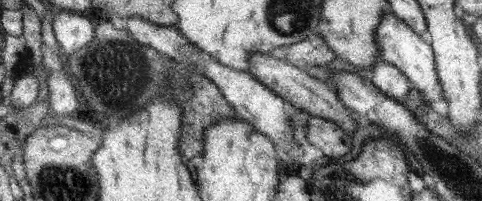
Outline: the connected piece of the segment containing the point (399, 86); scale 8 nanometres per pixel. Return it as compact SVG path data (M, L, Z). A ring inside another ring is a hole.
M381 58L372 68L372 80L381 92L401 102L409 94L413 84L410 78L394 64Z

